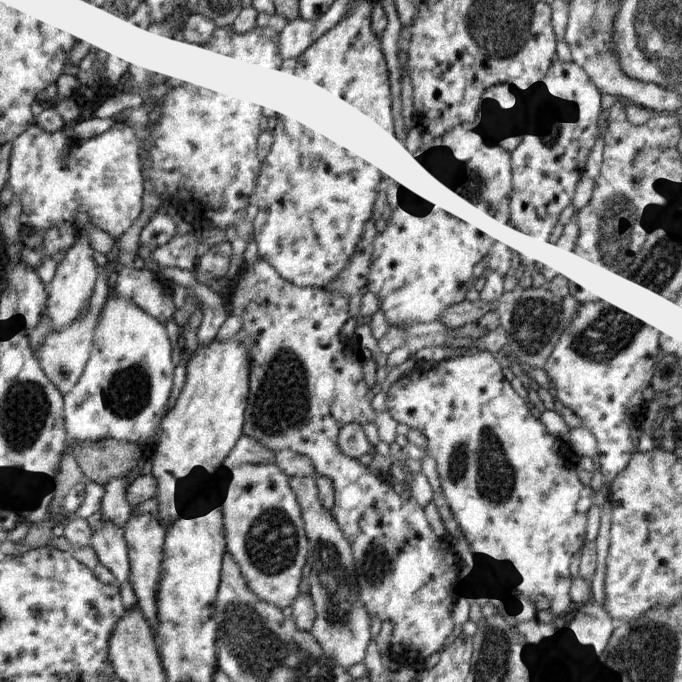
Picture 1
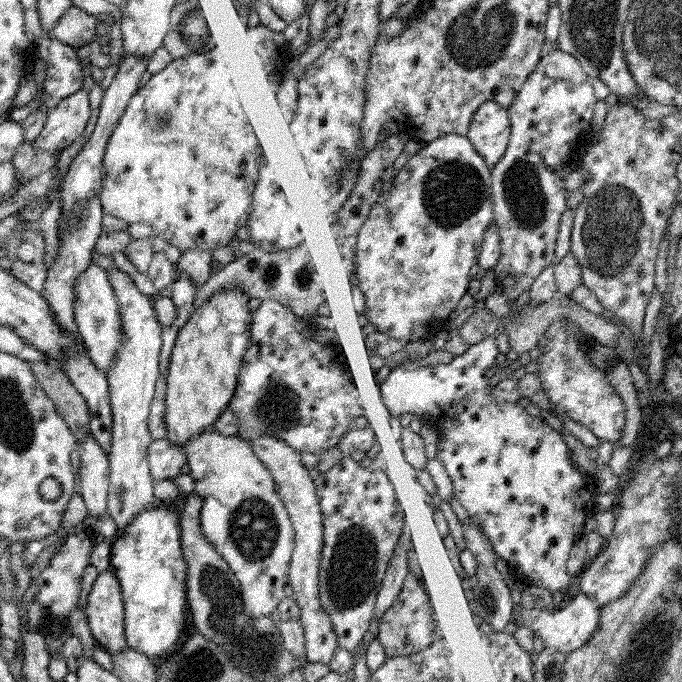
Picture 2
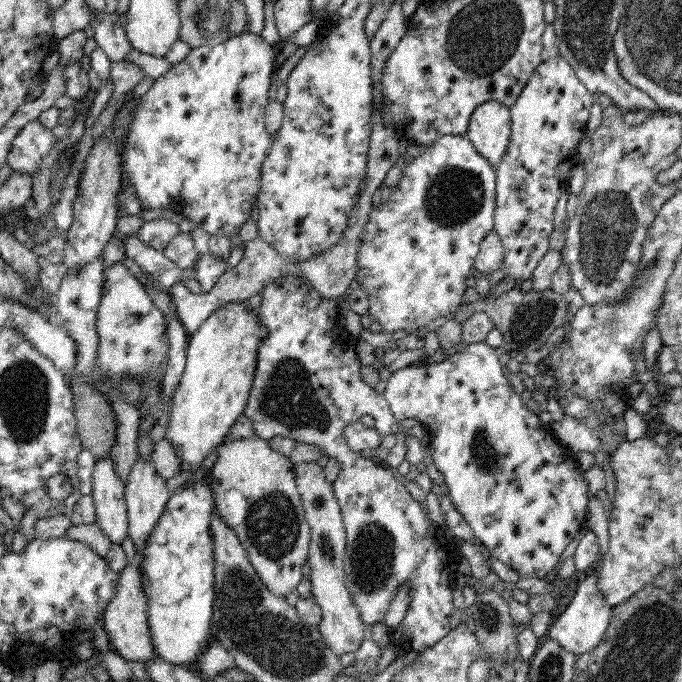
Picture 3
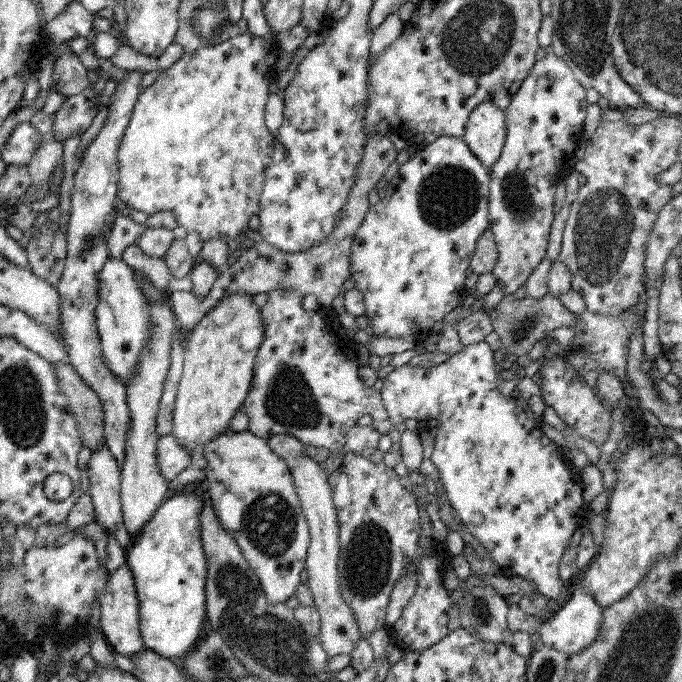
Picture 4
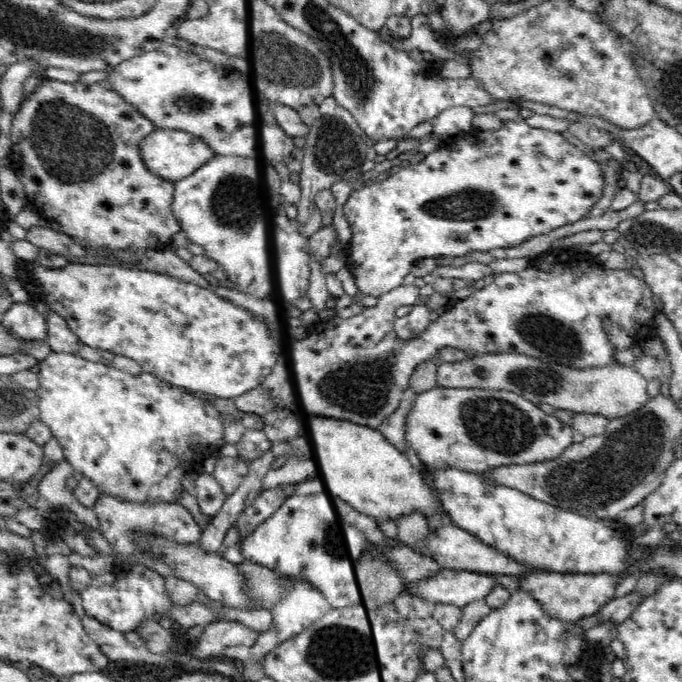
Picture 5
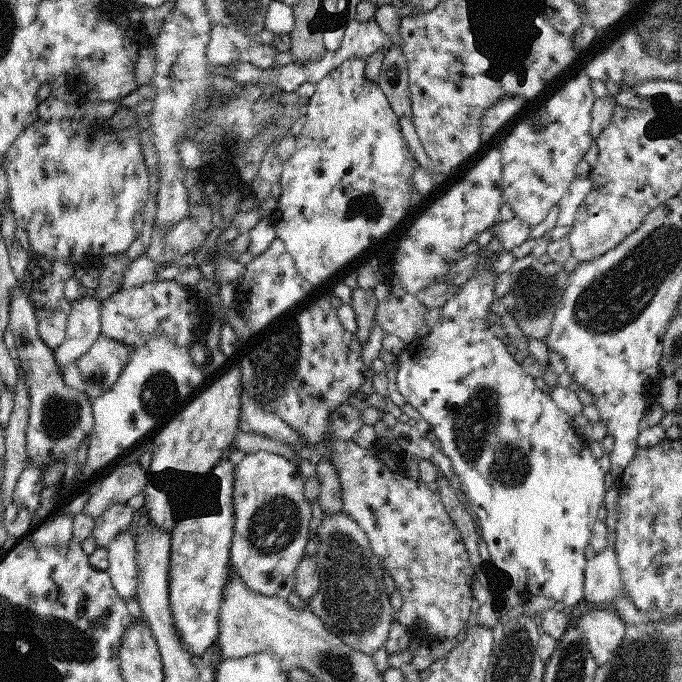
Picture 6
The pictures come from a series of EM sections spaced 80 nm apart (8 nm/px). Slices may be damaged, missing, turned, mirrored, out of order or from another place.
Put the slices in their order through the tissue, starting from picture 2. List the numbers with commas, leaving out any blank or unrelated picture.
2, 4, 3, 5, 1, 6

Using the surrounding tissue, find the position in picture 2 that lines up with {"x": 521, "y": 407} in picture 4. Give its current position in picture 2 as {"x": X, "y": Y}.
{"x": 531, "y": 402}

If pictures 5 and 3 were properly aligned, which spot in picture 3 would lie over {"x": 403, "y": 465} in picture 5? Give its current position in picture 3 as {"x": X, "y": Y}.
{"x": 214, "y": 447}

